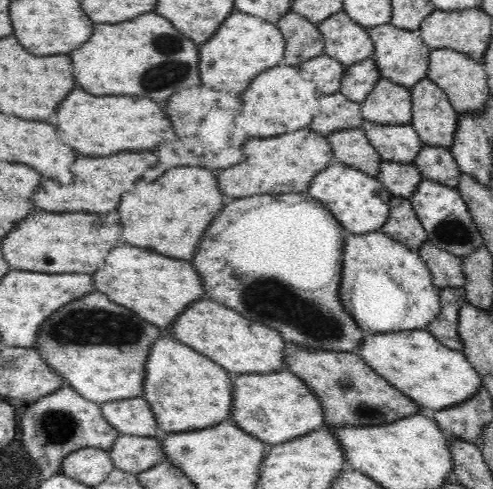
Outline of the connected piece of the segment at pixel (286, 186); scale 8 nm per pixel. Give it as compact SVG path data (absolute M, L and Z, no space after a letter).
M309 127L283 135L247 140L244 143L244 154L244 162L232 168L216 170L219 189L227 198L307 192L311 179L335 162L327 136Z

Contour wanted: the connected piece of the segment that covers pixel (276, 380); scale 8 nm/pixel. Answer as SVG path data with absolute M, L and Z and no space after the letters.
M288 370L234 374L233 383L231 419L244 432L268 445L286 443L325 424L321 402L299 376Z

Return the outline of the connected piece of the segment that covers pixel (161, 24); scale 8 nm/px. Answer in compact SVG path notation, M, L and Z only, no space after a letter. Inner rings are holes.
M154 11L144 15L138 15L134 19L125 20L122 23L95 23L92 28L92 36L88 44L75 48L69 52L72 59L72 72L76 82L94 96L146 96L152 100L166 100L168 96L176 94L182 88L190 88L194 84L200 84L200 72L198 72L198 46L196 43L184 36L176 27L163 16ZM154 36L166 36L168 42L168 54L164 52L164 42L154 42Z

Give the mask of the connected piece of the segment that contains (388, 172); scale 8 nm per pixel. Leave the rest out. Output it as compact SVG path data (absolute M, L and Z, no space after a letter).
M383 160L375 176L394 197L409 199L423 176L416 164Z

